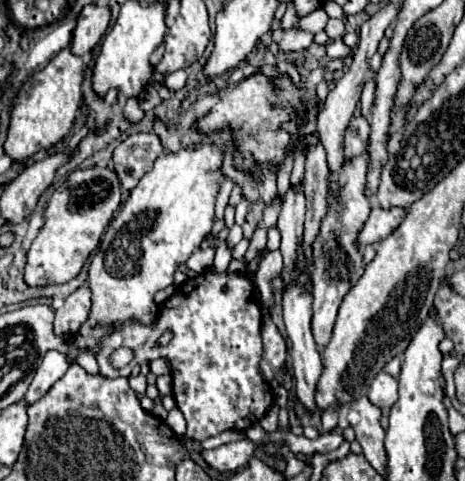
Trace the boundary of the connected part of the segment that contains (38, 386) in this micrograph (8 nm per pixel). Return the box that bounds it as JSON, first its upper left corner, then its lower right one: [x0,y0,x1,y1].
[26,351,68,405]

